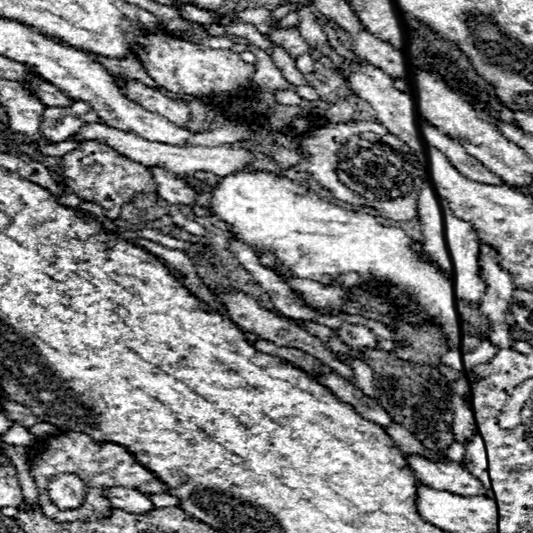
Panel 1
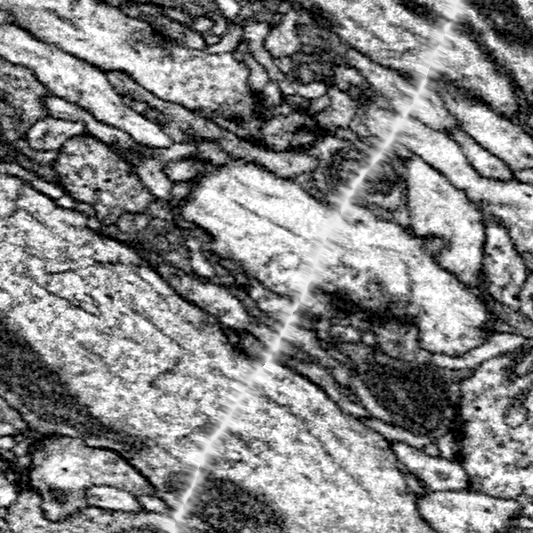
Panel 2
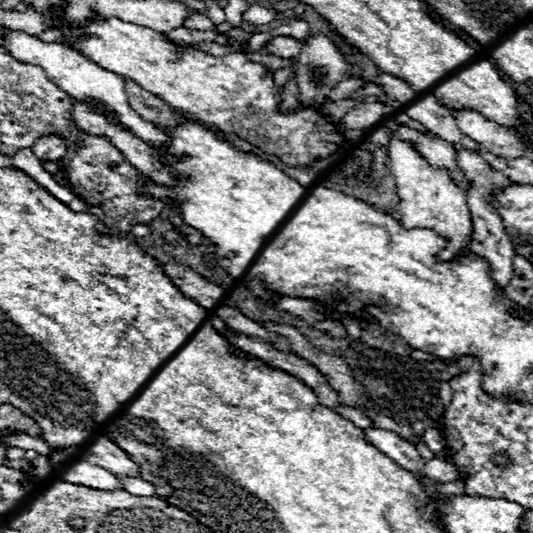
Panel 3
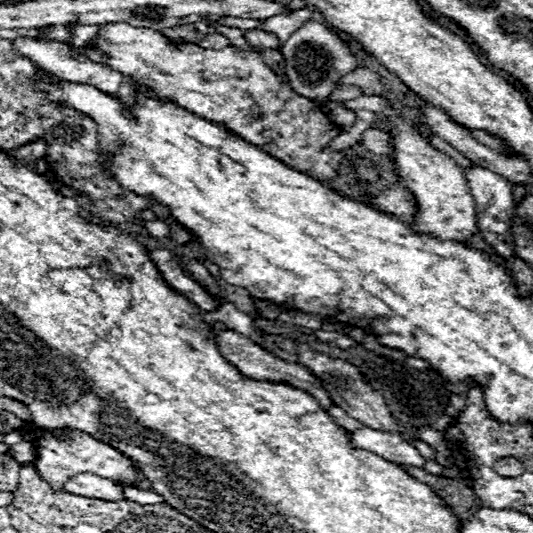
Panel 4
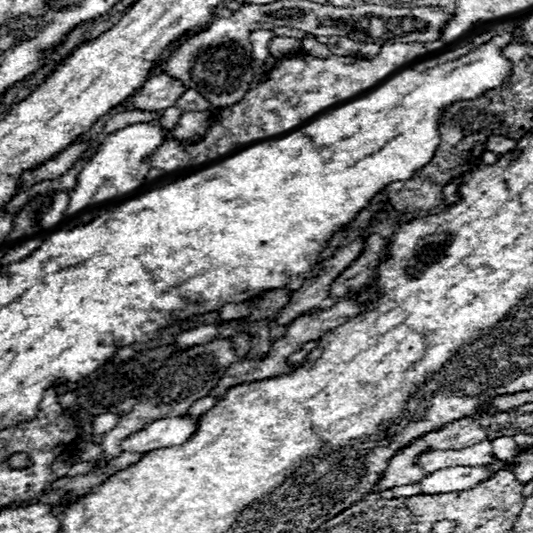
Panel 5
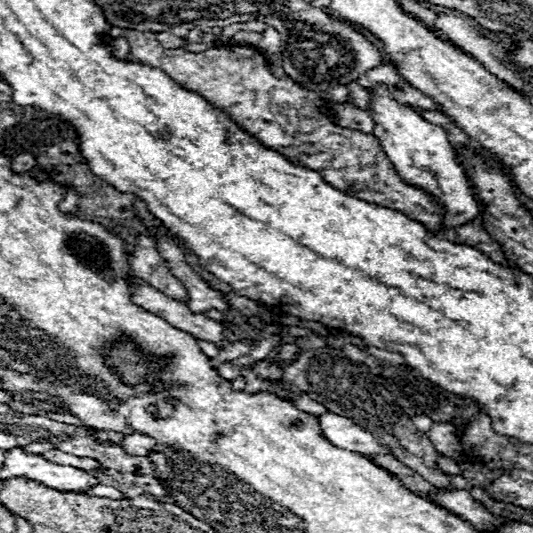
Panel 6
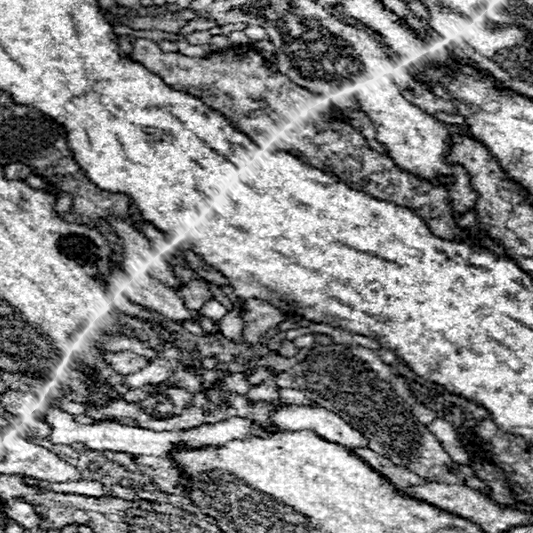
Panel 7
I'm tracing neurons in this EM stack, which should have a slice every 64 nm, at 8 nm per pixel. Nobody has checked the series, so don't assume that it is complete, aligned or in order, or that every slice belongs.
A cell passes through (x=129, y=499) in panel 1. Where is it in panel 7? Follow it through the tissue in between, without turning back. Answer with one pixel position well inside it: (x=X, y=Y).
(x=23, y=457)

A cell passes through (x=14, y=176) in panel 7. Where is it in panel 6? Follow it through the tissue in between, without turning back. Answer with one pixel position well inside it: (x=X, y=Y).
(x=23, y=163)

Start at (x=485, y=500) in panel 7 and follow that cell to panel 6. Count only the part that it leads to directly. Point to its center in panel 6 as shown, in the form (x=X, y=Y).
(x=461, y=503)

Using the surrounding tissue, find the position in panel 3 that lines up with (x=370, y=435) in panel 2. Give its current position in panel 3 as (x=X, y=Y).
(x=361, y=432)

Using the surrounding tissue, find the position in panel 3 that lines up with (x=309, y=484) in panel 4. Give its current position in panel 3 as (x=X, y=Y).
(x=303, y=477)

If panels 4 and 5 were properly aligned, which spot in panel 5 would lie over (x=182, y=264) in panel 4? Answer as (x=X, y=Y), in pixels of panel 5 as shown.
(x=346, y=254)

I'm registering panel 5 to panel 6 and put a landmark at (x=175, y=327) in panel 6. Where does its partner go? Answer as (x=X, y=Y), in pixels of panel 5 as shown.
(x=353, y=317)

